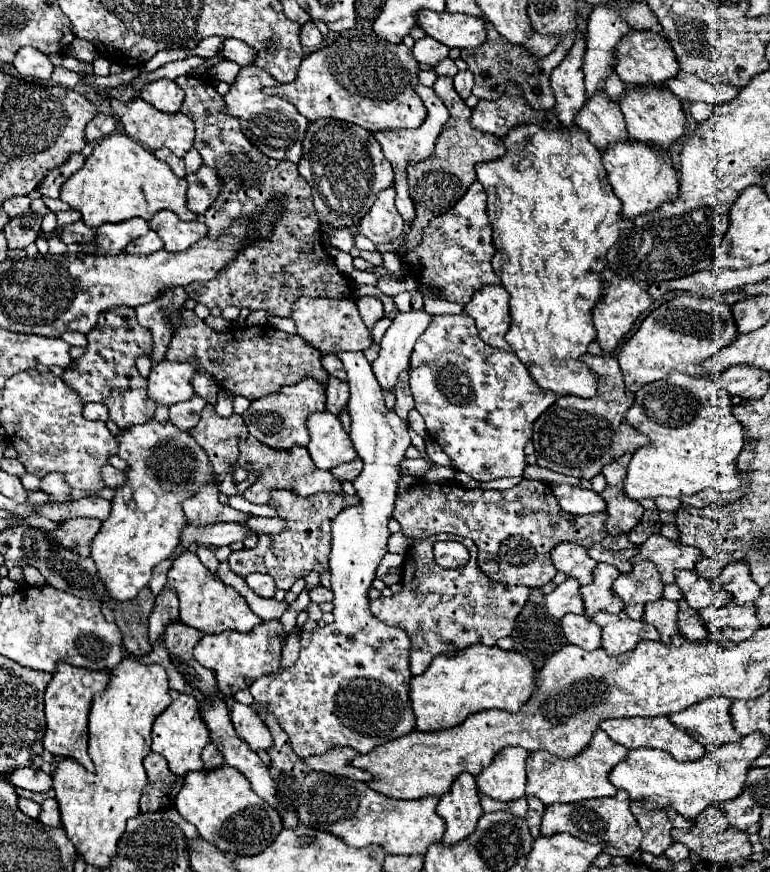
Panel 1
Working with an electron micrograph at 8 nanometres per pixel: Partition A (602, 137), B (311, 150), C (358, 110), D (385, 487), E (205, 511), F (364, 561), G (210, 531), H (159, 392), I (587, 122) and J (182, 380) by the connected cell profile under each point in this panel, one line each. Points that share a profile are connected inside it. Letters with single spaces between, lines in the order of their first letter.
A I
B
C
D F
E
G
H J

